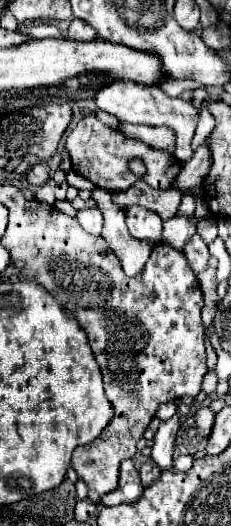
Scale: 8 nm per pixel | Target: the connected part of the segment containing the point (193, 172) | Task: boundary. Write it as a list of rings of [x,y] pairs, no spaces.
[[[205,138],[201,146],[195,150],[191,162],[183,164],[183,170],[175,180],[175,186],[181,190],[181,188],[191,188],[195,184],[201,184],[203,178],[209,174],[209,168],[211,168],[211,146],[209,146],[209,138]]]

